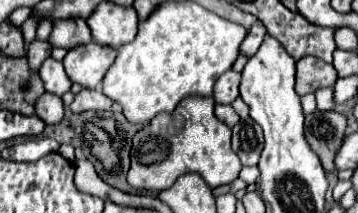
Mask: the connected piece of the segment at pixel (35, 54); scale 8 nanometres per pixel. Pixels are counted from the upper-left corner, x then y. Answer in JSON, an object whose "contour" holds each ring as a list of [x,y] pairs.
{"contour":[[[33,40],[29,50],[27,50],[27,60],[29,60],[29,66],[31,66],[31,72],[39,72],[41,64],[51,56],[51,44],[49,42],[39,42],[39,40]]]}

